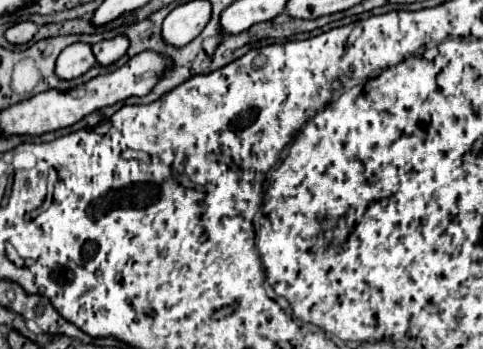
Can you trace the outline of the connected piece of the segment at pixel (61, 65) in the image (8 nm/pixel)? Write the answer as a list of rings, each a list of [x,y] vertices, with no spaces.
[[[75,43],[75,45],[69,45],[67,49],[63,49],[61,55],[57,57],[55,75],[59,79],[71,81],[71,79],[87,73],[93,65],[95,65],[95,57],[91,53],[91,47],[85,43]]]

